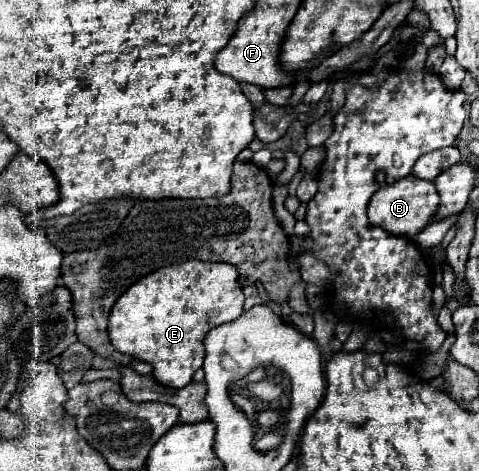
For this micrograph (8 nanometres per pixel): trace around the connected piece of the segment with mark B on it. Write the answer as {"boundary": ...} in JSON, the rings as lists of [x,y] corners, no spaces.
{"boundary":[[[410,174],[406,178],[400,178],[394,184],[382,186],[378,192],[374,192],[374,196],[370,198],[370,204],[368,204],[368,220],[370,220],[370,224],[380,226],[380,228],[388,230],[390,234],[398,234],[402,238],[414,238],[426,224],[432,222],[438,202],[440,202],[440,198],[434,188],[434,182],[422,180],[422,178],[416,178]]]}

